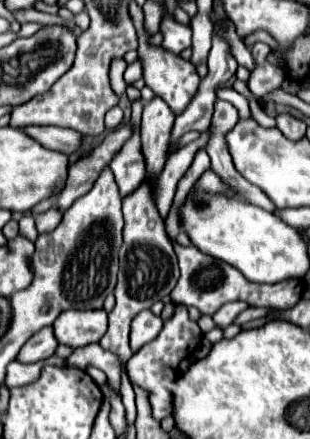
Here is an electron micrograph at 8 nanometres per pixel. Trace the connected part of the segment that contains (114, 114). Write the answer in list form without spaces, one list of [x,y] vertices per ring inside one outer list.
[[[112,107],[106,113],[106,129],[116,129],[122,123],[122,109],[120,107]]]

